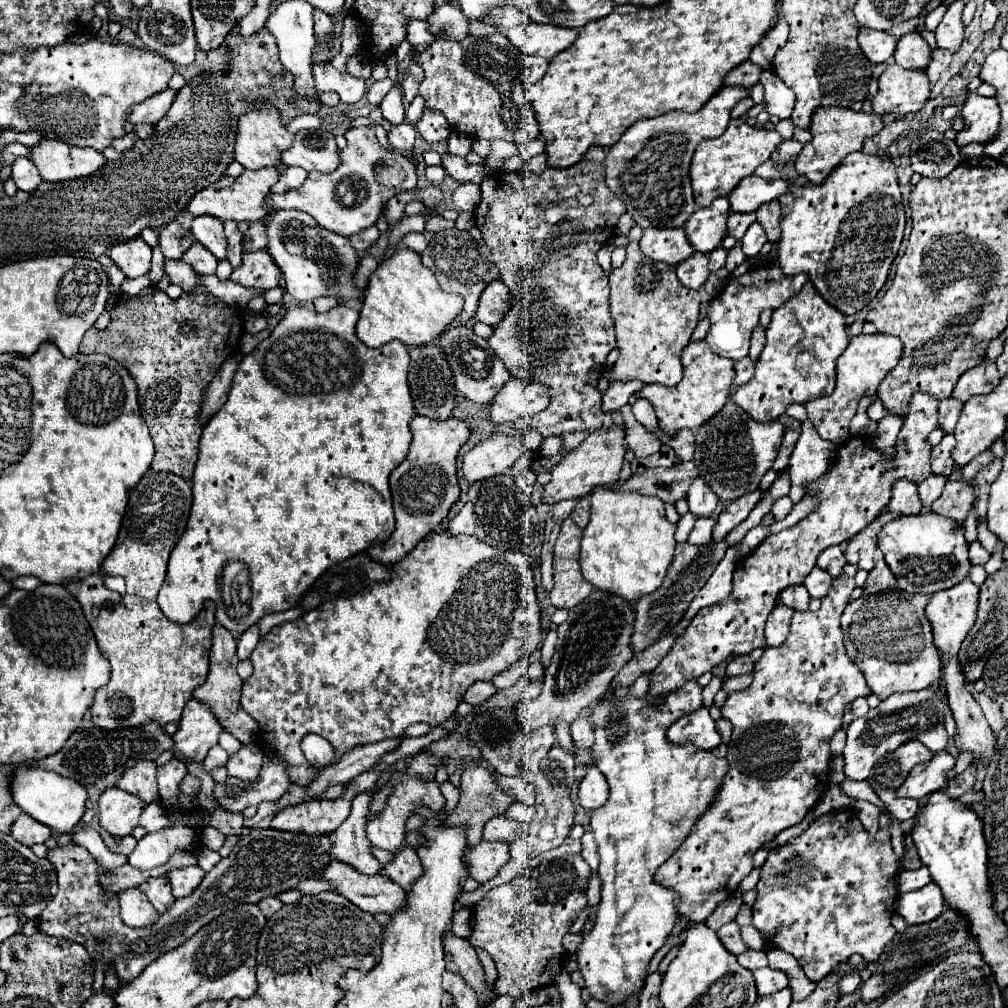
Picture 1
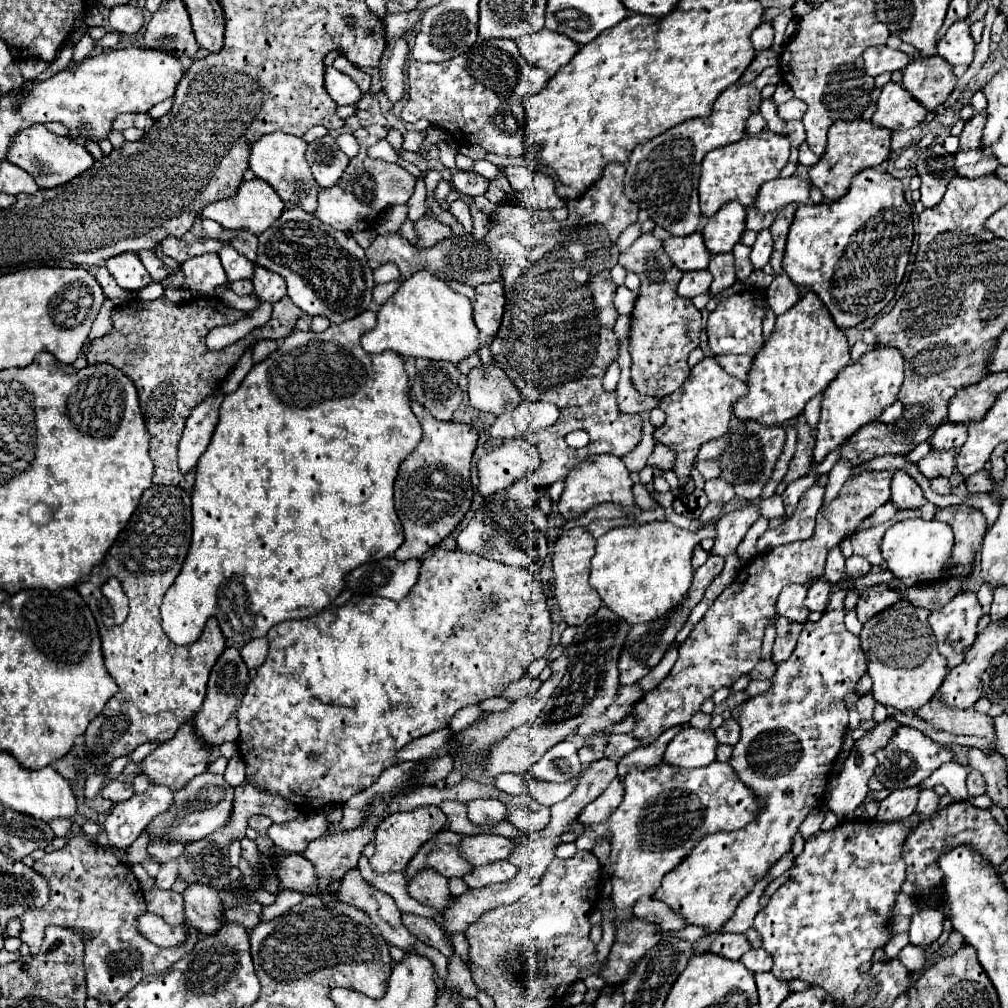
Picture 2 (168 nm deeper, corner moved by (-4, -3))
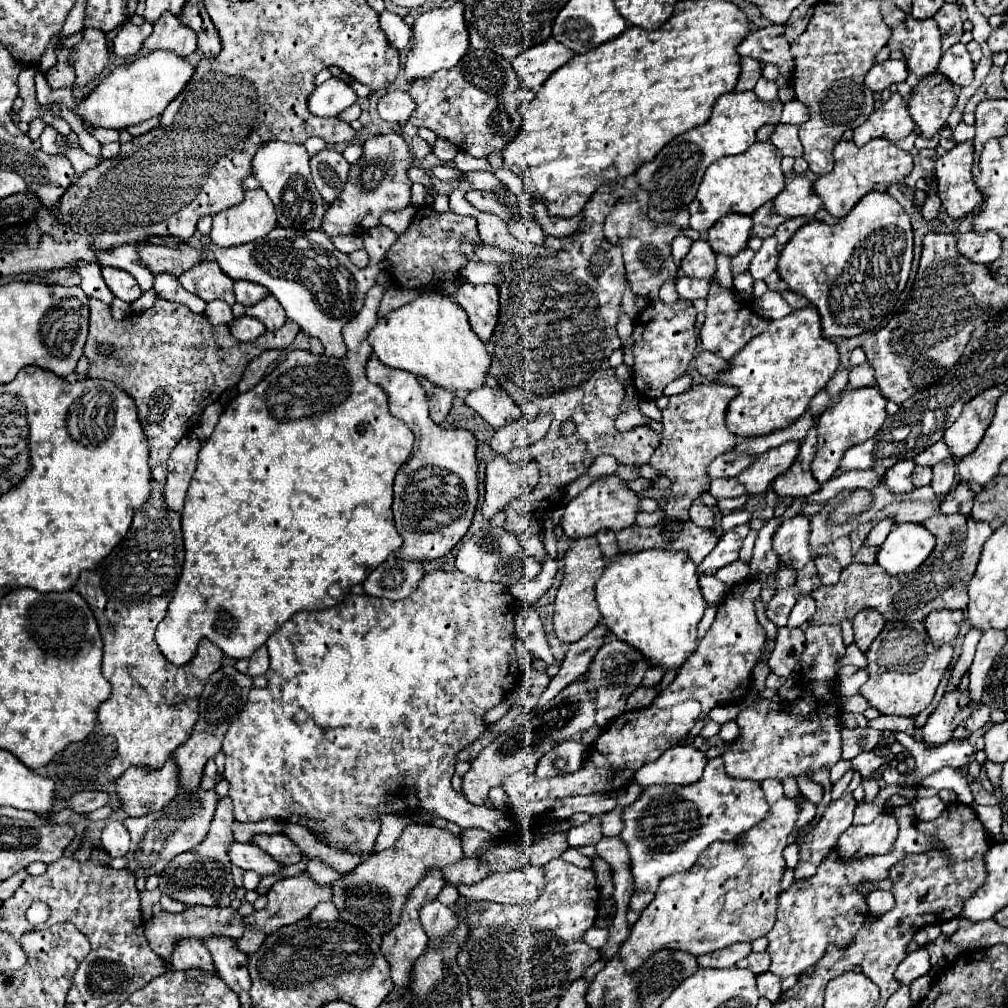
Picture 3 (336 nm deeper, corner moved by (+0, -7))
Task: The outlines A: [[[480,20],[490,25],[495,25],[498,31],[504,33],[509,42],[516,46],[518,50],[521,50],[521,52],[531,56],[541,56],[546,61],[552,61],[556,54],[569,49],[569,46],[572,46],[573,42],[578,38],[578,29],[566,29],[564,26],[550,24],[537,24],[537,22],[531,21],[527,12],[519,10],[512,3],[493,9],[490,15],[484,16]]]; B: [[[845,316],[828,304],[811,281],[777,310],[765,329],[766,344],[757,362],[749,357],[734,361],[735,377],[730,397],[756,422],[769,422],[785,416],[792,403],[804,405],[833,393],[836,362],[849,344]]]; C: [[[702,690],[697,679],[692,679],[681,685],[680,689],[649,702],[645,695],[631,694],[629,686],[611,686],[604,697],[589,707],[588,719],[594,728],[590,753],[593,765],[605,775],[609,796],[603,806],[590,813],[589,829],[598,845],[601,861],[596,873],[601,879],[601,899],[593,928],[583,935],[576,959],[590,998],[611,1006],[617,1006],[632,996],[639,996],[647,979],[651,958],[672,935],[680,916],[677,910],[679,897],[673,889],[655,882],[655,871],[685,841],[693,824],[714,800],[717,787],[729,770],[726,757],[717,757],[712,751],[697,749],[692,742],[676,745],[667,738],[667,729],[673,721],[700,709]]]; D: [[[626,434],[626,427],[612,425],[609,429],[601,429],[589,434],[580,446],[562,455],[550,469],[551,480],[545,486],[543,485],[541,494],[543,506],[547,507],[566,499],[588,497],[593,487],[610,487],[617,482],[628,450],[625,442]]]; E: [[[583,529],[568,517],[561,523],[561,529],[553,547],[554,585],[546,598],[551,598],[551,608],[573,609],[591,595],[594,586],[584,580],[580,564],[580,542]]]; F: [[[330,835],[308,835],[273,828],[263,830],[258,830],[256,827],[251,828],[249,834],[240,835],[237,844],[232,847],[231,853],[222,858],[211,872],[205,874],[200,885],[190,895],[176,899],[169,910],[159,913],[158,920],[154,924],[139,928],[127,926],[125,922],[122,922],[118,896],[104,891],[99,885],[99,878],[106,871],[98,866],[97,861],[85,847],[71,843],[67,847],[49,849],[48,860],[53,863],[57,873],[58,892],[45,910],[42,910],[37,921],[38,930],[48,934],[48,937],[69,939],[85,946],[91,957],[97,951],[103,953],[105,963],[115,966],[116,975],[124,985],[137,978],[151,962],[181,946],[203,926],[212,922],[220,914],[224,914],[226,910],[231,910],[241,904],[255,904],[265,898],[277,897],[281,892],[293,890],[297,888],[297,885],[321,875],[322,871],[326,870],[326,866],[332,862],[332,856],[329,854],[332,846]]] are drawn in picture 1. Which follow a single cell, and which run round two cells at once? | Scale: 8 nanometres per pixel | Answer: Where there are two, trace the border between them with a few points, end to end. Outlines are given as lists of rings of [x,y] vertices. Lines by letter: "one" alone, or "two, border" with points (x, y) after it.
A: two, border (531, 21), (512, 26), (505, 33)
B: two, border (754, 362), (753, 375), (731, 394)
C: one
D: one
E: one
F: one

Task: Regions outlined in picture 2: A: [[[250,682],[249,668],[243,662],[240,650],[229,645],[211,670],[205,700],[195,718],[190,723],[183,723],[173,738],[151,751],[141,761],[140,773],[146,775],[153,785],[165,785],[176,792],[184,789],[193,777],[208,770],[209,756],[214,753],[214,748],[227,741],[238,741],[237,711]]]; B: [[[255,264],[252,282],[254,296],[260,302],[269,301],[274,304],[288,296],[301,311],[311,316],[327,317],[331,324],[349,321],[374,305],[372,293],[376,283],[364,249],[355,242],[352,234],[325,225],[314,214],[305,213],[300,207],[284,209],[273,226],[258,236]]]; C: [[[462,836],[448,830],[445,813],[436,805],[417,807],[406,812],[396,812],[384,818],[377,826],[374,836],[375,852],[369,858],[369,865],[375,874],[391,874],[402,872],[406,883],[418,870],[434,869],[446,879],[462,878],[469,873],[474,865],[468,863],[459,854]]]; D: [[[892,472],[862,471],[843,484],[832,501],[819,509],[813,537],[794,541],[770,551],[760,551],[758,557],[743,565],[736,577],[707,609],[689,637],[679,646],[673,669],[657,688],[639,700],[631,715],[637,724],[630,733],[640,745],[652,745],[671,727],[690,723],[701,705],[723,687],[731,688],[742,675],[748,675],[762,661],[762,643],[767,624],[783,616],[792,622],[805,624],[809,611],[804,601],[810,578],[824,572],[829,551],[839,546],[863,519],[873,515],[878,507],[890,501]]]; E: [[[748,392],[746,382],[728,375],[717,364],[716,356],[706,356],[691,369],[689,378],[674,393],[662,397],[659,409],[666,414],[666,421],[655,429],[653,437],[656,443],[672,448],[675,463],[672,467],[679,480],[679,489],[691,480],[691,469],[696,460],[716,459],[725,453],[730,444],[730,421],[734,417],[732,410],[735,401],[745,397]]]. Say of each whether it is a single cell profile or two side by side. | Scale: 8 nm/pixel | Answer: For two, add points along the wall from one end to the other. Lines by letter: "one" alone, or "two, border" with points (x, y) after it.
A: two, border (192, 722), (192, 730), (196, 735), (213, 748)
B: two, border (256, 266), (260, 265), (276, 272), (284, 280), (286, 295)
C: two, border (447, 830), (442, 830), (427, 840), (416, 851), (403, 872)
D: two, border (805, 584), (792, 582), (787, 584), (778, 593), (775, 602), (775, 610), (778, 615)
E: two, border (728, 433), (705, 442), (699, 448), (696, 459)

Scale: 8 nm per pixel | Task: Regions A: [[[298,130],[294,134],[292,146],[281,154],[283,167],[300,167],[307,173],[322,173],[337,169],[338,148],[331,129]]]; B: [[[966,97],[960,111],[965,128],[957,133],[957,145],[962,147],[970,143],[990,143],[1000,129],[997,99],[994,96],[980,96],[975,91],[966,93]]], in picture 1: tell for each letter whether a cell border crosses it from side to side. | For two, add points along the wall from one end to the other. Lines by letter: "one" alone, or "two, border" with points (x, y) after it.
A: one
B: one

